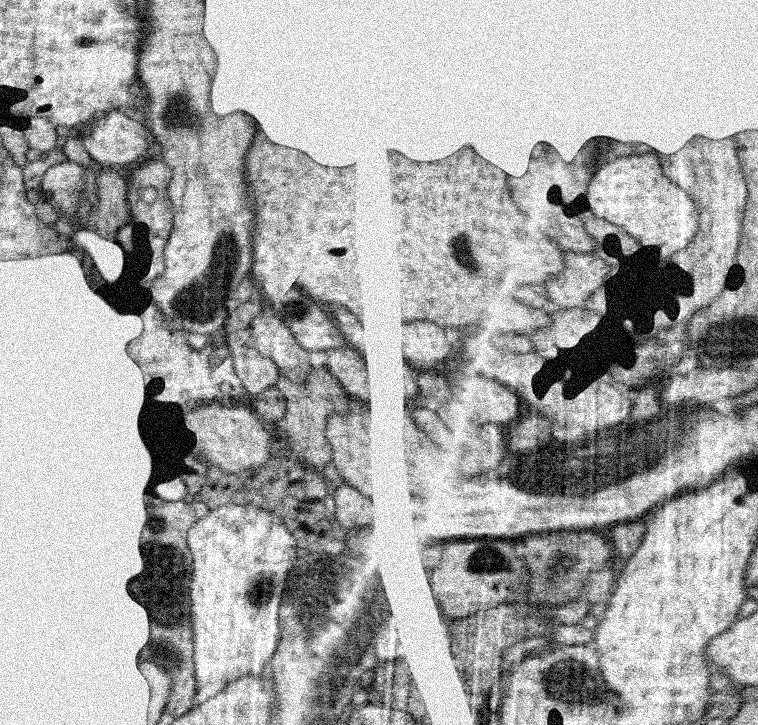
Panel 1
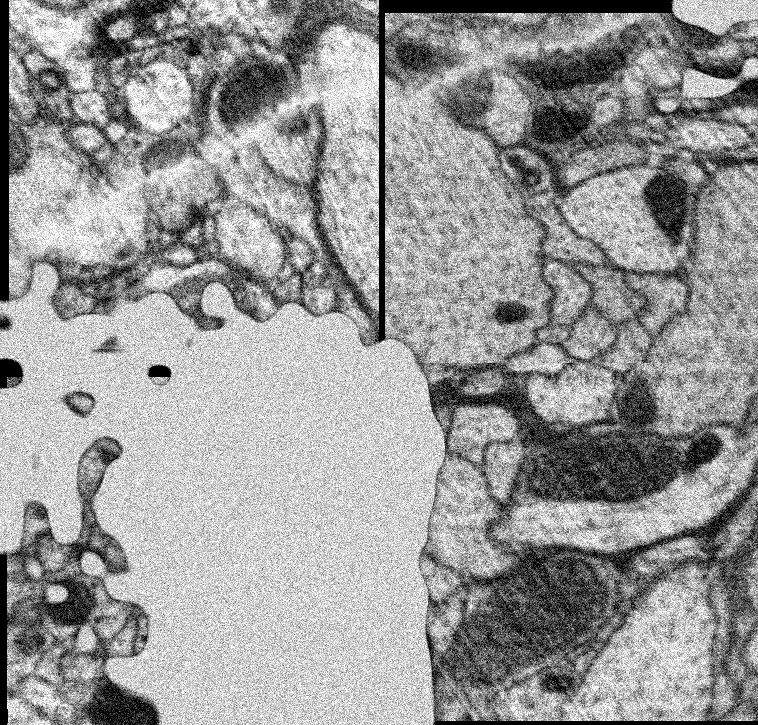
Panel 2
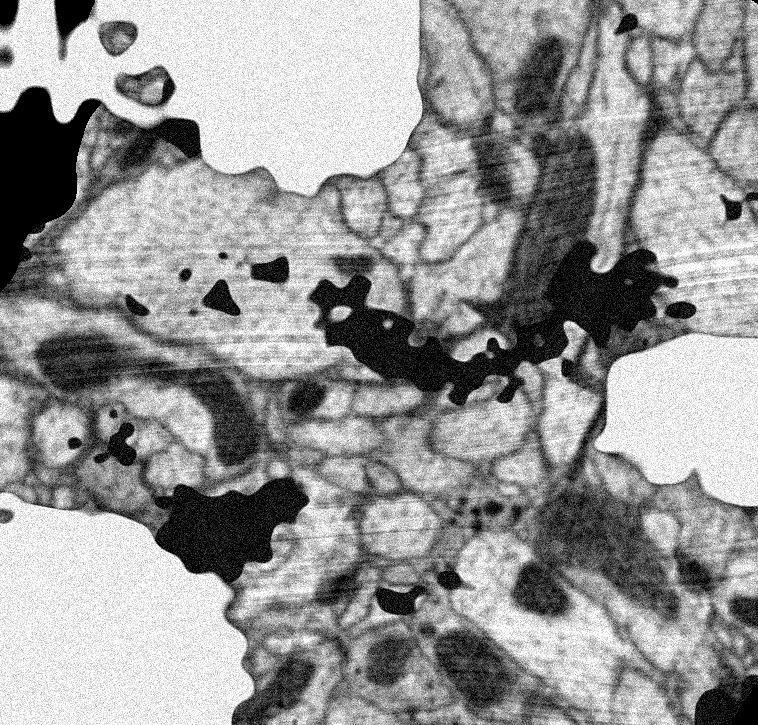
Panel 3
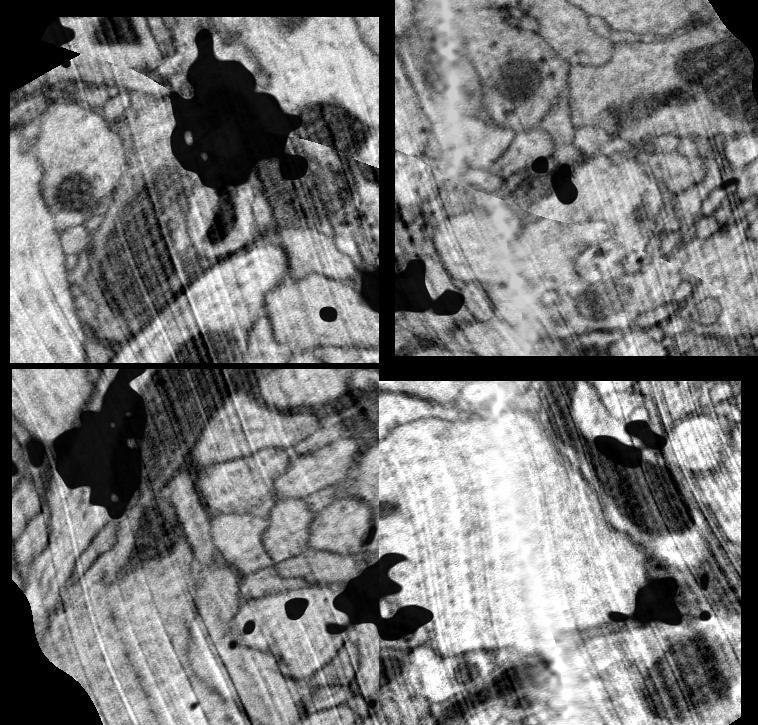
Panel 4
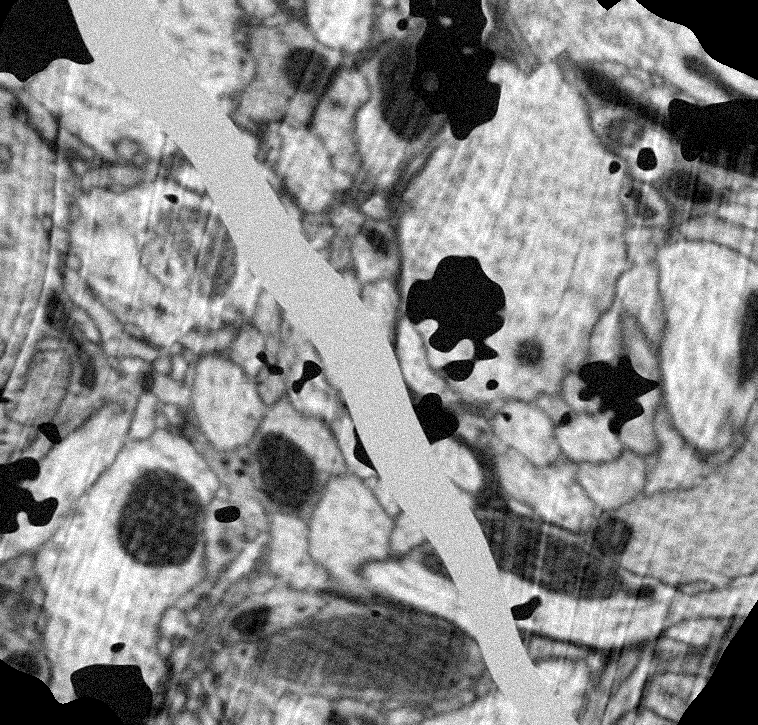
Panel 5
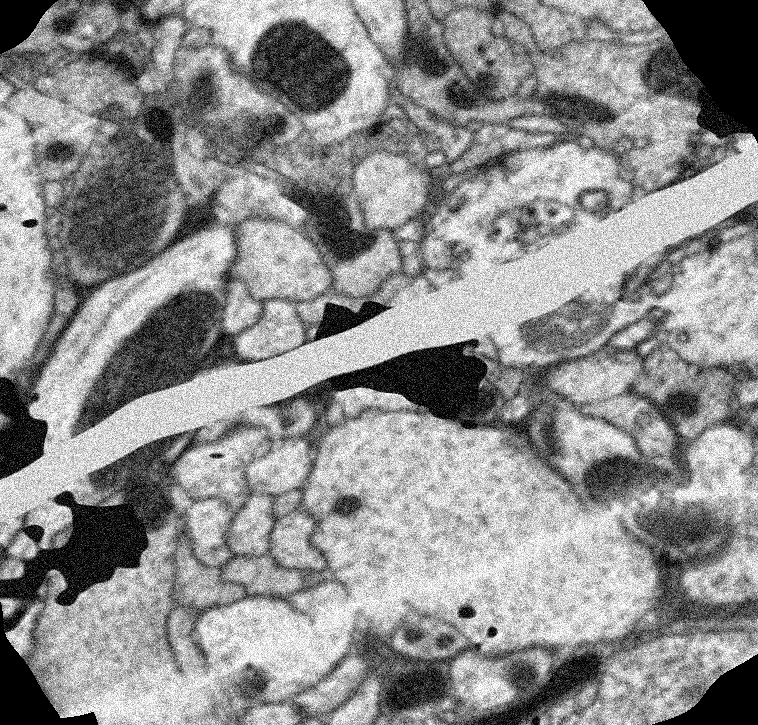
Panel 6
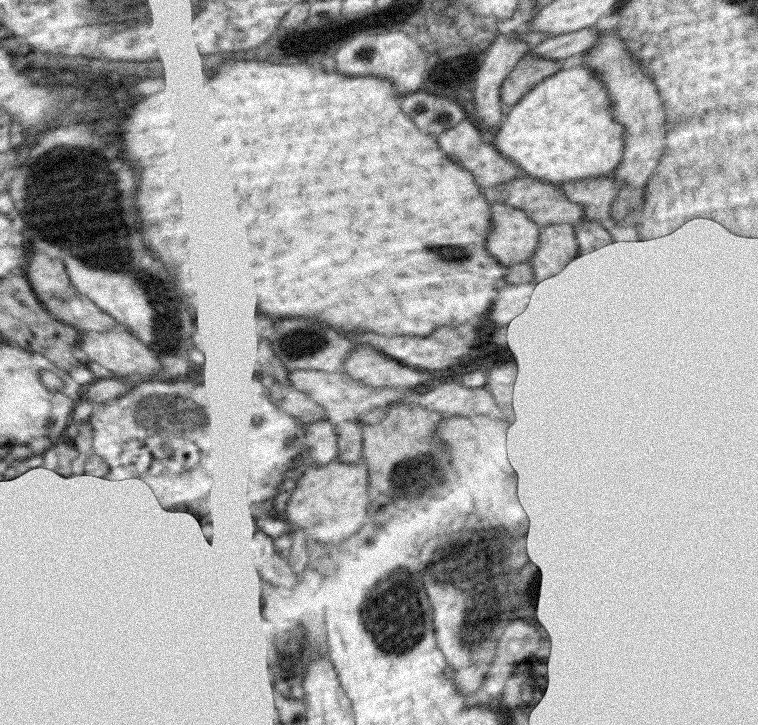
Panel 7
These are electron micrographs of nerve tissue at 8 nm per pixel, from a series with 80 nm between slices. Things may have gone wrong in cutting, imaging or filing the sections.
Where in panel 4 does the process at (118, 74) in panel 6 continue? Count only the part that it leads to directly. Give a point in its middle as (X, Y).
(135, 272)

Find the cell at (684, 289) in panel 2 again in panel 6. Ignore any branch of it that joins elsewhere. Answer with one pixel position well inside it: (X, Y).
(196, 585)

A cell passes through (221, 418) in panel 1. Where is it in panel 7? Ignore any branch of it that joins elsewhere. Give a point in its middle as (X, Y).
(335, 502)

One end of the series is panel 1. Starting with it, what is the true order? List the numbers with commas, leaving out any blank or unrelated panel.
1, 3, 4, 7, 6, 5, 2

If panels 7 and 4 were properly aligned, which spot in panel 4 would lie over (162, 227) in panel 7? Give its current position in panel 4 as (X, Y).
(569, 482)

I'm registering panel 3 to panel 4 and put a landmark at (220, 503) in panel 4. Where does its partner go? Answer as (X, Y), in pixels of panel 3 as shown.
(477, 181)

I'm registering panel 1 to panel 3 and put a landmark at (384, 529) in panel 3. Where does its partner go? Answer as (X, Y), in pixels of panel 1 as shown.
(225, 432)

